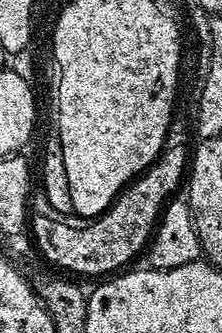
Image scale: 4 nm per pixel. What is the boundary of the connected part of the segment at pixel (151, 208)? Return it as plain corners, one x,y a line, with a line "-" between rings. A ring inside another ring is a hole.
181,145
166,146
164,150
162,150
161,154
158,155
157,160
149,167
146,167
145,170
142,171
141,174
138,175
137,178
134,179
132,183
128,184
125,190
122,191
121,194
118,195
116,199
114,199
113,206
110,207
108,211
105,211
101,215
96,216
96,218
94,218
92,221
86,222
84,225
81,225
85,227
76,227
75,224
69,223
73,221
66,221
64,218
54,217
52,214
49,214
49,213
44,213
45,215
34,214
31,219
31,231
33,227
33,239
35,242
37,242
37,247
39,250
41,250
42,257
45,258
47,262
54,263
54,265
57,267
62,267
62,269
65,270
62,272
65,272
65,273
73,273
69,271
78,271
78,273
81,275
101,275
97,277
105,277
105,276
108,276
110,273
120,272
122,268
124,268
126,265
129,265
129,264
124,265
124,263
131,262
132,259
135,258
136,255
140,253
140,251
142,254
142,252
146,250
147,244
155,230
155,224
158,222
159,216
167,200
170,198
170,196
174,194
174,192
172,193
172,191
175,190
176,187
180,185
180,183
182,186
183,180
186,178
186,175
187,175
187,168
190,166
190,163
191,163
190,152
188,150
186,151
185,150
186,148

